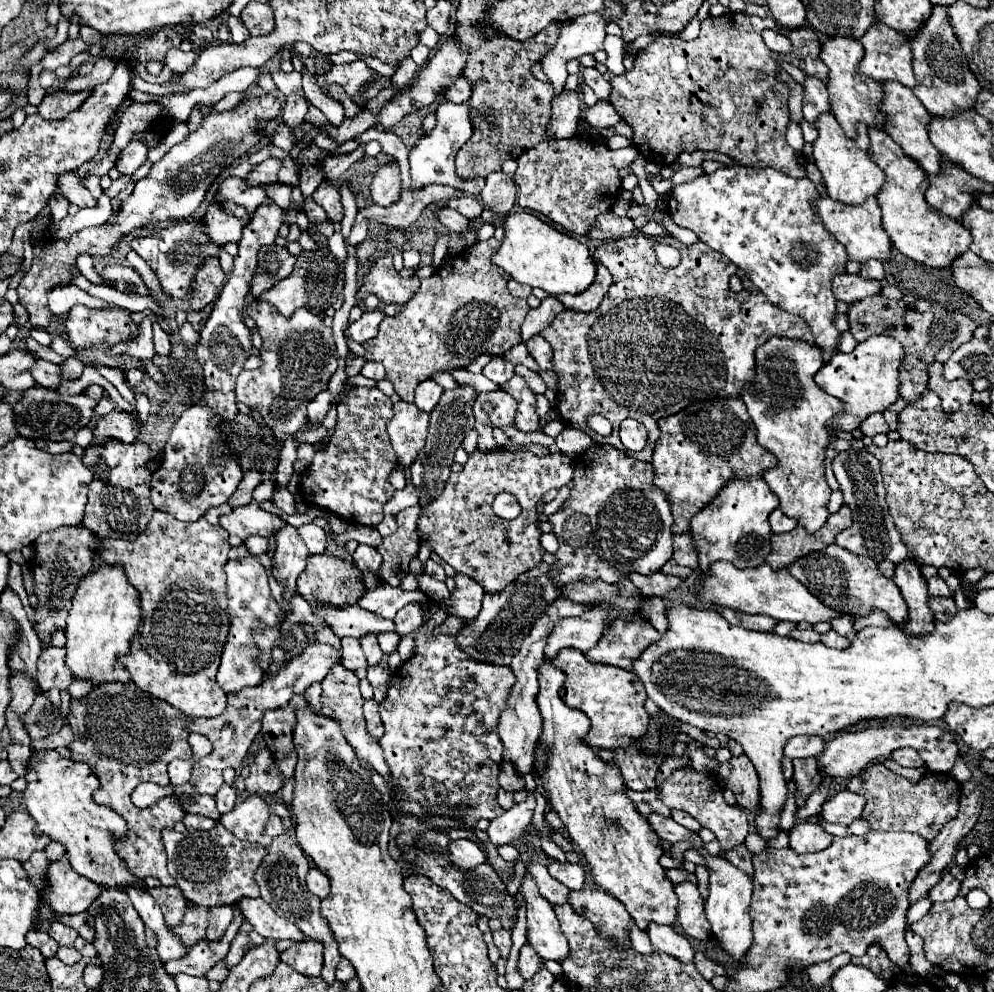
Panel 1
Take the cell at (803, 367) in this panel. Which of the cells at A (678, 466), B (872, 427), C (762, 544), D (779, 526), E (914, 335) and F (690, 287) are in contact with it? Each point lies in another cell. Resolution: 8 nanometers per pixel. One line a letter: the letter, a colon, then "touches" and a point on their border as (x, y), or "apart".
A: touches (755, 434)
B: apart
C: touches (772, 490)
D: touches (788, 516)
E: apart
F: touches (762, 344)

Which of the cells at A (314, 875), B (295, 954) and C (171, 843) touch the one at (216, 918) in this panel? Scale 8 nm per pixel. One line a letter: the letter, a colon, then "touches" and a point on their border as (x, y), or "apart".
A: apart
B: apart
C: touches (220, 905)

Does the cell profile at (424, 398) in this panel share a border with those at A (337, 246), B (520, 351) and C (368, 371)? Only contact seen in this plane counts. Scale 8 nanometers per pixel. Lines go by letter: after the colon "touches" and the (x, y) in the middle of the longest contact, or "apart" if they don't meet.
A: apart
B: apart
C: apart

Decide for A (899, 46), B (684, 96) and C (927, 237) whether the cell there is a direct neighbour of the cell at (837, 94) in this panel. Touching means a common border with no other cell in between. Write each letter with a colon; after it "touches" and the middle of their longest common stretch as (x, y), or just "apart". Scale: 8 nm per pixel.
A: touches (861, 60)
B: touches (823, 62)
C: touches (877, 128)

